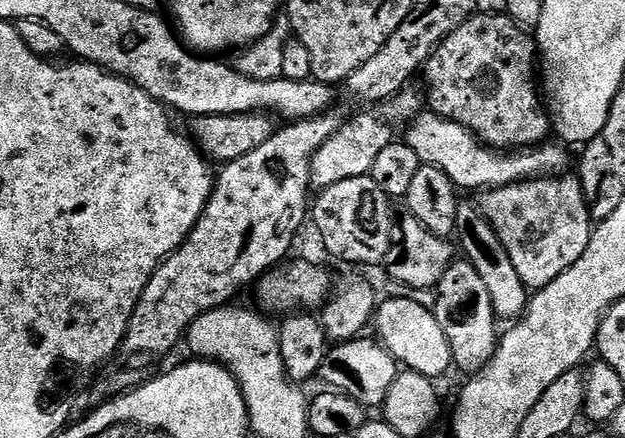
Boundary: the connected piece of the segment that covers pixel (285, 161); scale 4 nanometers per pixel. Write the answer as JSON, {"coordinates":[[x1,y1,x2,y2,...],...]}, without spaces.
{"coordinates":[[340,104,333,105,327,114,319,114,317,118,301,118,298,122,288,122,281,125,274,136,270,136,270,140,266,140,266,144,261,144,258,148,254,148,254,152,250,152,246,156,242,156,242,160,234,160,233,162,225,162,219,167,218,173,214,178,212,195,208,197,206,208,202,212,202,216,198,220,198,224,194,224,194,228,190,232,190,236,186,241,170,255,165,258,163,264,154,272,154,276,150,280,150,284,146,284,146,288,142,292,142,296,138,300,138,304,134,308,134,312,128,321,128,331,124,333,124,341,122,343,123,353,128,354,168,354,176,345,181,345,182,339,187,335,188,329,192,321,198,316,202,316,206,312,216,310,220,306,229,305,233,301,232,298,239,292,243,286,251,287,263,274,269,270,281,265,289,257,288,254,292,250,292,241,296,238,296,233,300,230,300,225,306,222,306,215,310,210,310,194,308,198,308,190,312,183,312,157,318,152,318,148,322,144,326,144,326,140,330,140,330,136,334,136,334,132,338,132,343,128,345,122,350,117,350,111]]}

